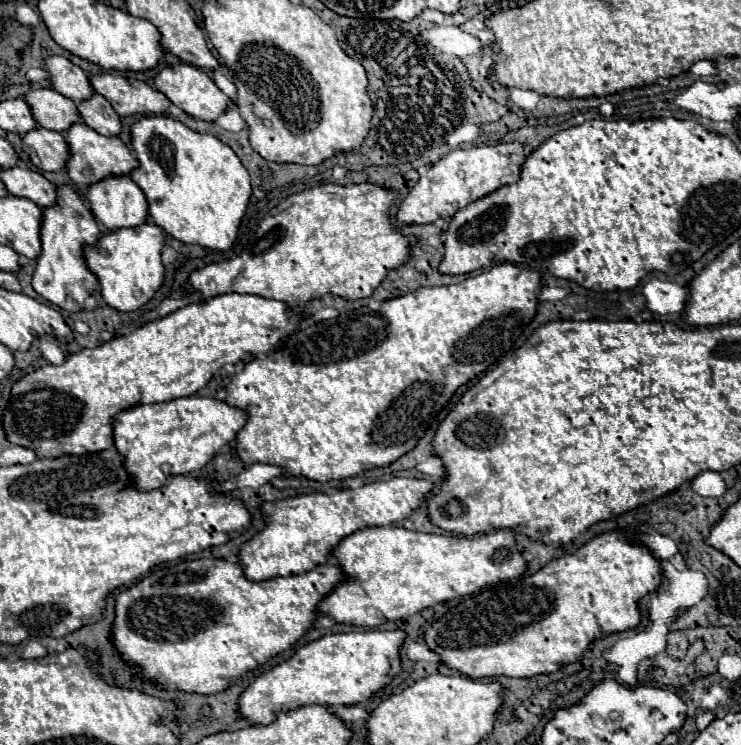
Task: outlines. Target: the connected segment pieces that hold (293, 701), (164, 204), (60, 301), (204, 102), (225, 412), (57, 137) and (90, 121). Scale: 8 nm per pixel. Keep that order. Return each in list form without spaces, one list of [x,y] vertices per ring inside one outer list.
[[[356,630],[356,632],[338,632],[322,636],[320,640],[314,640],[302,648],[296,650],[296,654],[268,670],[266,674],[260,674],[240,696],[240,716],[252,720],[254,724],[270,724],[276,720],[278,712],[296,710],[308,704],[320,704],[320,706],[338,706],[338,704],[360,704],[364,700],[370,700],[378,690],[390,684],[394,676],[400,674],[402,662],[400,662],[400,648],[406,638],[404,630]]]
[[[168,116],[140,118],[132,126],[132,146],[140,166],[130,178],[148,200],[152,222],[184,244],[228,250],[238,236],[252,194],[248,170],[234,150]]]
[[[70,186],[58,188],[58,204],[44,208],[42,254],[32,276],[32,288],[36,290],[36,294],[40,294],[44,300],[52,302],[62,310],[80,312],[86,304],[86,298],[98,286],[98,278],[86,266],[84,248],[96,244],[98,240],[100,240],[98,222],[94,220],[92,212],[84,206],[80,196]]]
[[[178,64],[178,66],[166,66],[164,70],[160,70],[160,74],[154,78],[156,88],[168,96],[168,100],[172,104],[176,104],[178,108],[182,108],[186,114],[198,118],[198,120],[206,120],[206,122],[214,122],[228,106],[230,106],[230,98],[214,84],[214,80],[200,68],[194,68],[190,64]]]
[[[204,396],[140,404],[114,418],[114,446],[124,456],[124,466],[136,488],[152,490],[164,486],[172,476],[202,470],[224,444],[236,438],[246,418],[244,410]]]
[[[36,128],[22,138],[22,150],[30,156],[32,164],[44,172],[60,172],[68,162],[68,142],[64,134]]]
[[[94,94],[90,100],[80,102],[78,110],[80,110],[84,122],[92,130],[100,132],[102,136],[118,136],[120,134],[120,130],[122,130],[120,116],[116,114],[112,104],[104,96]]]

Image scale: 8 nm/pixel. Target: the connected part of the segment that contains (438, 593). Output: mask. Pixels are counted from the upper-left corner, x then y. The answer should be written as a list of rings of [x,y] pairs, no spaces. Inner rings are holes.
[[[372,526],[344,538],[336,550],[336,560],[340,560],[342,570],[346,570],[346,580],[340,582],[322,602],[320,612],[332,616],[336,622],[354,624],[364,628],[376,628],[386,620],[400,620],[412,616],[432,604],[454,600],[472,594],[488,584],[518,578],[526,572],[528,562],[516,548],[512,530],[496,530],[490,534],[478,534],[472,538],[452,536],[452,534],[426,534],[406,530],[402,526]]]

